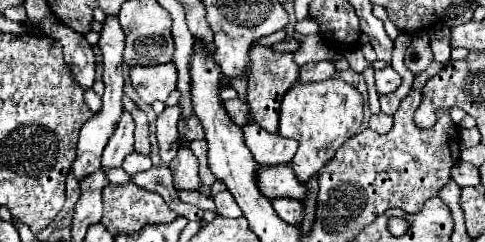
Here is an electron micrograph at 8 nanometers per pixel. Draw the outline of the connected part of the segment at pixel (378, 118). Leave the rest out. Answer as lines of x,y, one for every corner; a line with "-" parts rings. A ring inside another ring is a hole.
376,113
370,117
370,129
374,129
376,133
388,133
392,129
392,117
386,113

